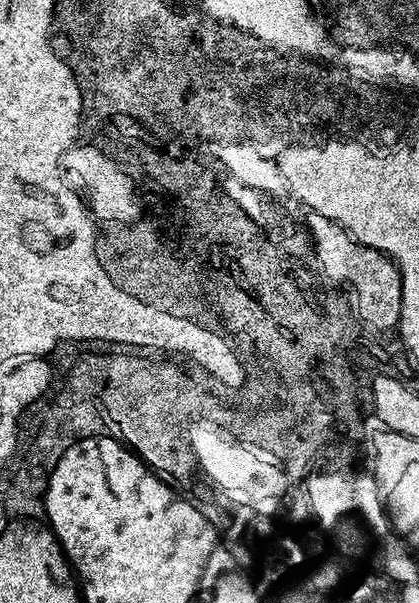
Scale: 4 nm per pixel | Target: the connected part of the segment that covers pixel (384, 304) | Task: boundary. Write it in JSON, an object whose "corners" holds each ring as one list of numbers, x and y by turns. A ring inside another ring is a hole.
{"corners":[[309,211,307,216,306,223,310,230,314,230,314,241,318,242,318,253,328,273,335,279,345,280,347,291,356,295,356,316,372,316,374,322,392,320,392,314,397,314,396,306,402,306,403,298,403,280,395,261,378,250,358,243,348,231,335,224,331,216,313,211]]}

